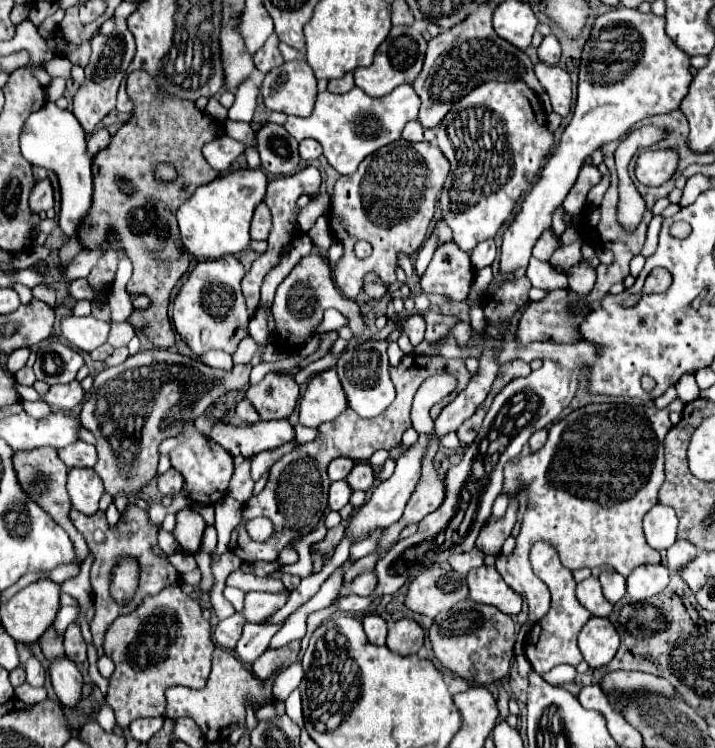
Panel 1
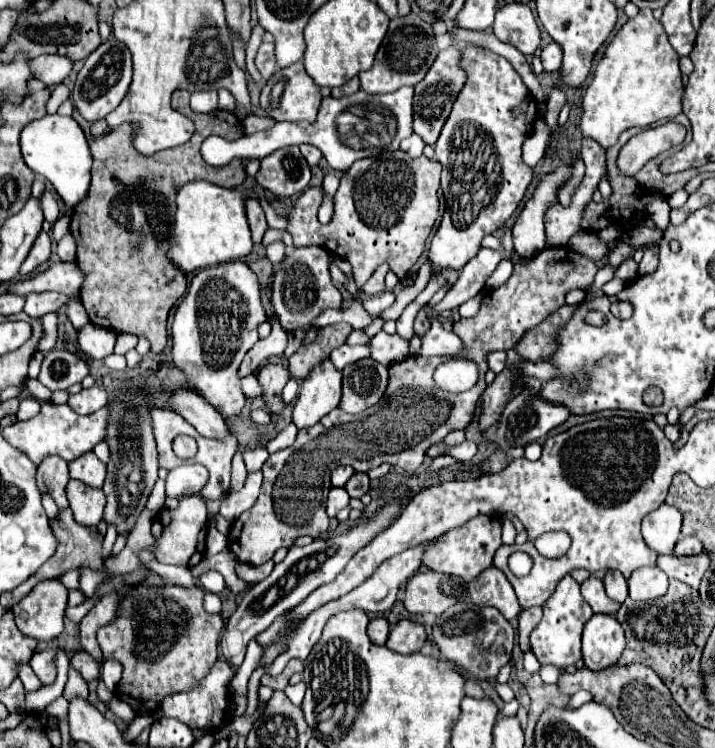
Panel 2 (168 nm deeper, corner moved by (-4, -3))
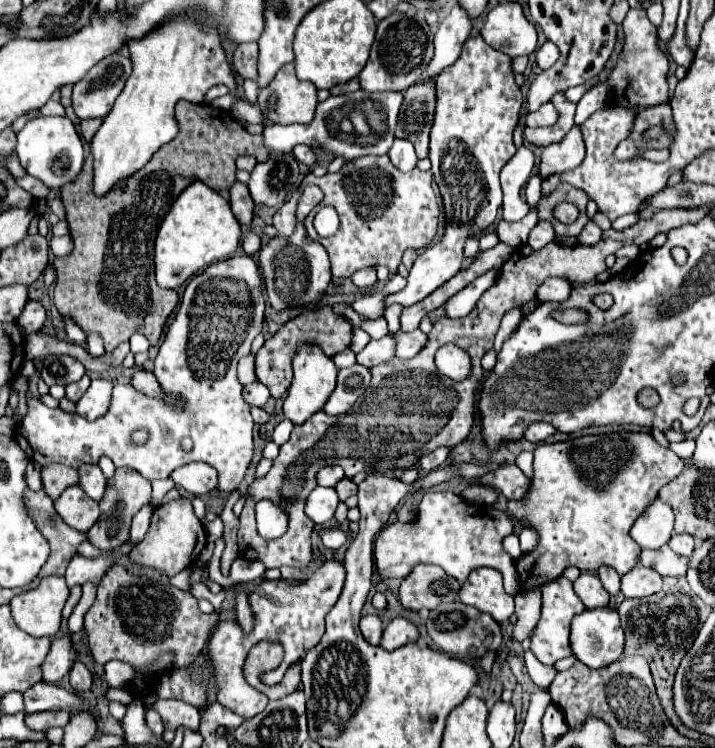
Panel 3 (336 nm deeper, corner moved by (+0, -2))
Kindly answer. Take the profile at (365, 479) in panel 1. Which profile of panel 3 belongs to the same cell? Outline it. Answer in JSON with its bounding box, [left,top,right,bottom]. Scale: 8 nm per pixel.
[335,478,357,500]

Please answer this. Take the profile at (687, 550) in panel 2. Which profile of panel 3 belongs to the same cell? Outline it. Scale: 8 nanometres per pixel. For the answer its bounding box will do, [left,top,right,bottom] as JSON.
[669,534,695,556]

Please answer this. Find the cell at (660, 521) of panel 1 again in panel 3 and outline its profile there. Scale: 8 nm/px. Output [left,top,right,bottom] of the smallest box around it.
[631,500,673,548]

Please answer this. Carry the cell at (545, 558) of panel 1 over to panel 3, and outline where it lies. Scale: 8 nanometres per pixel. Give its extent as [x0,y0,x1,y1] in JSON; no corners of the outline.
[531,576,585,664]

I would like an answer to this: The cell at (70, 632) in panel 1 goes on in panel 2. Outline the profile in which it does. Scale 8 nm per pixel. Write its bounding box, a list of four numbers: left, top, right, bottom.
[71,651,99,683]

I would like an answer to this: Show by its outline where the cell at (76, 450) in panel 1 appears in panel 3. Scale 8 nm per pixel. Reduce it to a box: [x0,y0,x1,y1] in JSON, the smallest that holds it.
[77,464,107,502]

